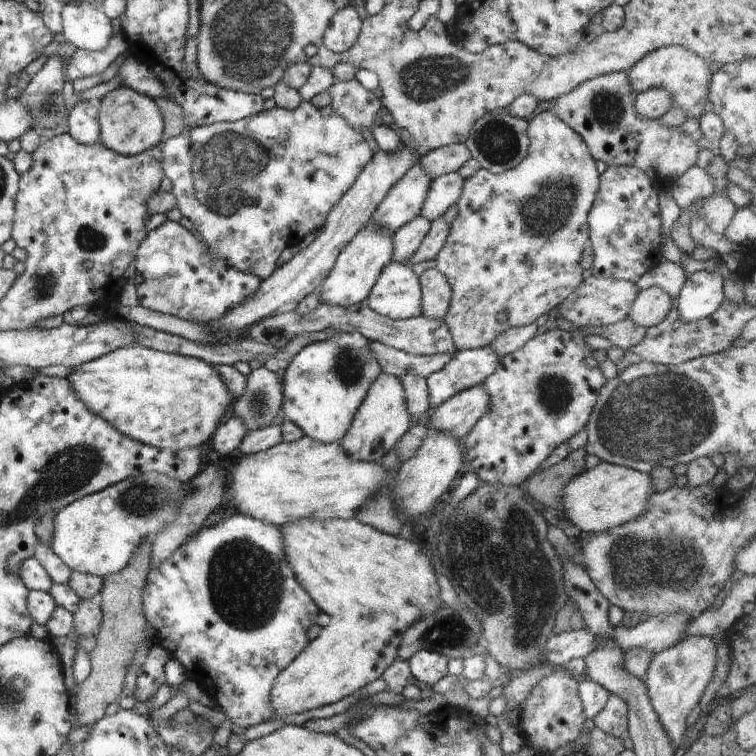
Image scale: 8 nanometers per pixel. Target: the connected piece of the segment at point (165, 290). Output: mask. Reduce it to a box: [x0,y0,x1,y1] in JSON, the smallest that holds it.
[130,220,263,325]

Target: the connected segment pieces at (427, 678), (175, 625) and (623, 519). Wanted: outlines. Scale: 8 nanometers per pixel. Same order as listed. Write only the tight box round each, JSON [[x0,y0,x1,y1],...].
[[408,650,448,687],[142,511,320,729],[562,461,652,535]]

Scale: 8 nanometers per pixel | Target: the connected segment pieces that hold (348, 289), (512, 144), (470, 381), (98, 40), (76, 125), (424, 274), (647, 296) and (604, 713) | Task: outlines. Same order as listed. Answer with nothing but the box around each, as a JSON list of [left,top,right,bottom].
[[319,222,394,308],[465,111,528,174],[426,348,499,411],[61,4,112,51],[68,101,100,144],[421,269,453,320],[627,286,673,329],[593,693,629,740]]

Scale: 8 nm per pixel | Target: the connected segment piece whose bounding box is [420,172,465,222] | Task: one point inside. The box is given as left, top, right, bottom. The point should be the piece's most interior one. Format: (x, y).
(445, 191)

